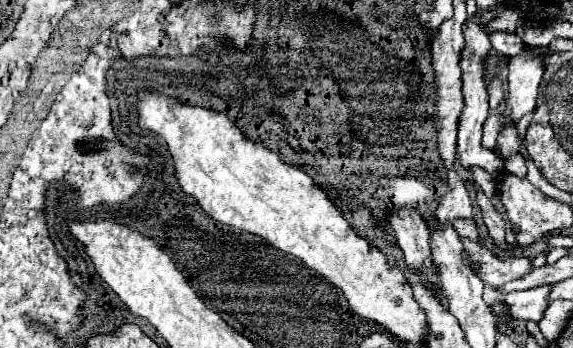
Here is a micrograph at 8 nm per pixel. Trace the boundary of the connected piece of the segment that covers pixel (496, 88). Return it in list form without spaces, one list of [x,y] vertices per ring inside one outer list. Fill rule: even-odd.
[[[494,78],[492,84],[490,84],[490,108],[496,110],[496,106],[502,102],[504,98],[504,92],[502,92],[502,86],[504,82],[500,82],[500,78]]]

